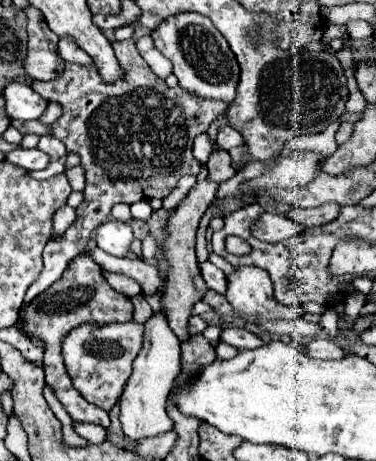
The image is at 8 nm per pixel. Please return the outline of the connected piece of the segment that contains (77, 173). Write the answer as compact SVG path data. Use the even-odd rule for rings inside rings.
M80 166L66 168L66 176L68 176L68 182L70 182L72 190L82 190L84 188L84 170Z

